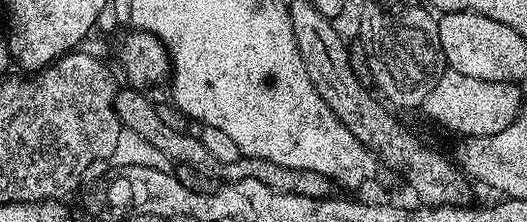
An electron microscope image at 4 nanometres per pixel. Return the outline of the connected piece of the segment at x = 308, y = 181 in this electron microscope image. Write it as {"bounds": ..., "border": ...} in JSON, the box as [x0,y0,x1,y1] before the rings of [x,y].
{"bounds":[116,88,334,200],"border":[[[136,88],[121,89],[116,96],[116,115],[120,118],[121,127],[146,140],[162,156],[168,158],[169,163],[198,168],[198,172],[206,172],[206,176],[216,179],[217,183],[237,182],[238,180],[262,180],[269,188],[287,194],[298,196],[310,196],[317,200],[323,200],[333,193],[334,183],[331,178],[324,178],[318,172],[306,172],[298,168],[282,168],[282,164],[270,164],[270,160],[250,158],[242,156],[233,162],[219,162],[213,154],[206,149],[195,133],[183,134],[176,126],[171,126],[158,111],[152,107],[152,102],[147,98],[147,93]]]}

